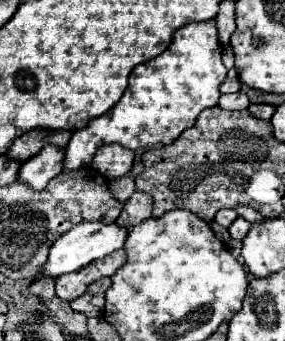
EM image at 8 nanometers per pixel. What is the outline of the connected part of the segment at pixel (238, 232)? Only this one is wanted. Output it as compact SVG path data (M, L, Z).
M236 218L234 224L228 228L228 232L230 232L230 236L234 240L244 240L246 234L248 234L248 230L250 230L250 222L244 220L244 218Z

